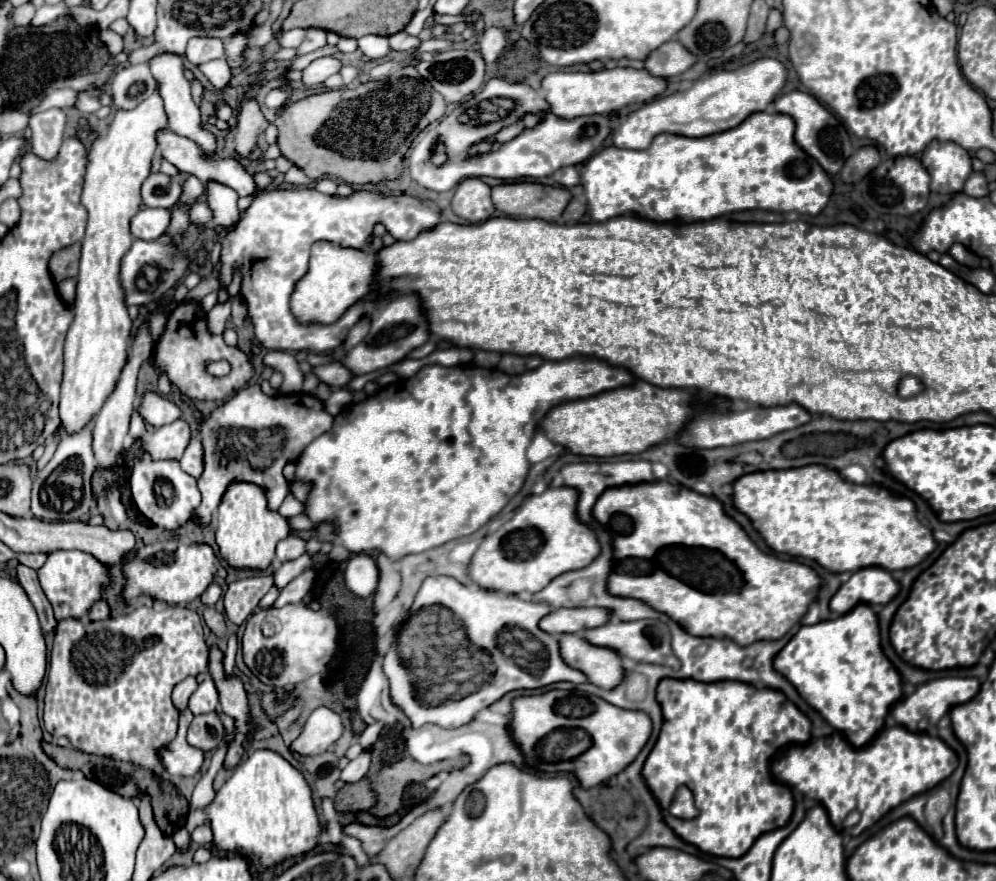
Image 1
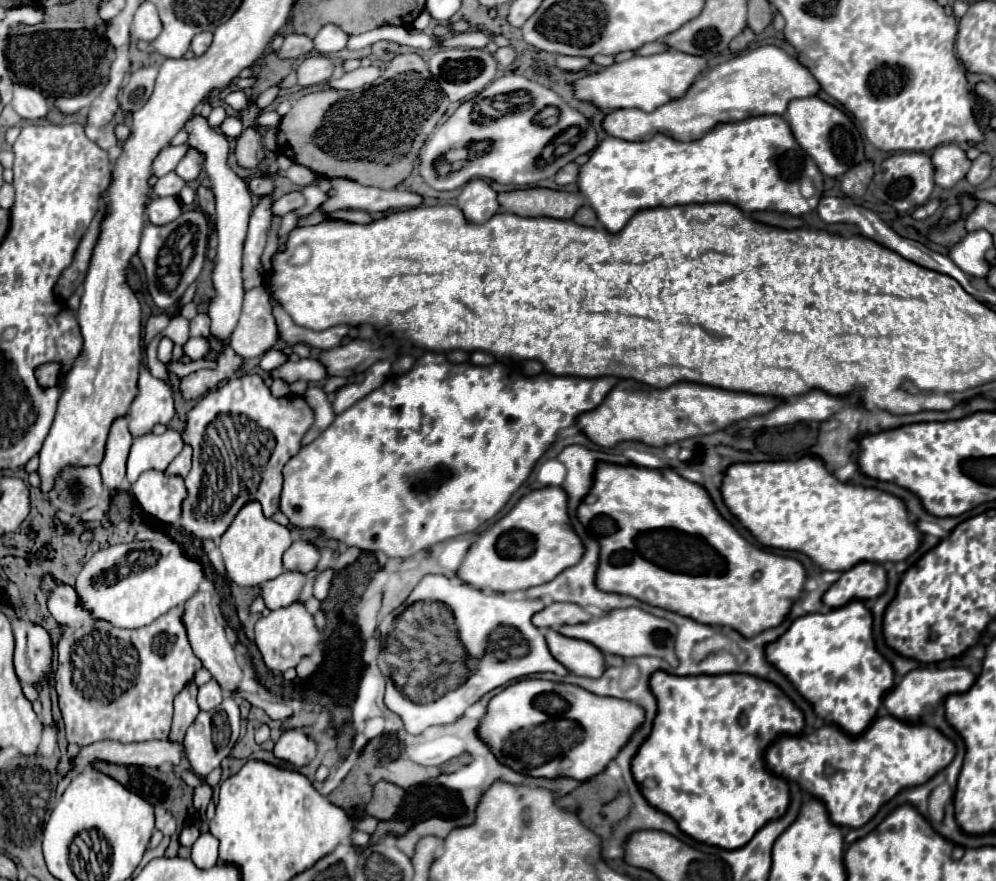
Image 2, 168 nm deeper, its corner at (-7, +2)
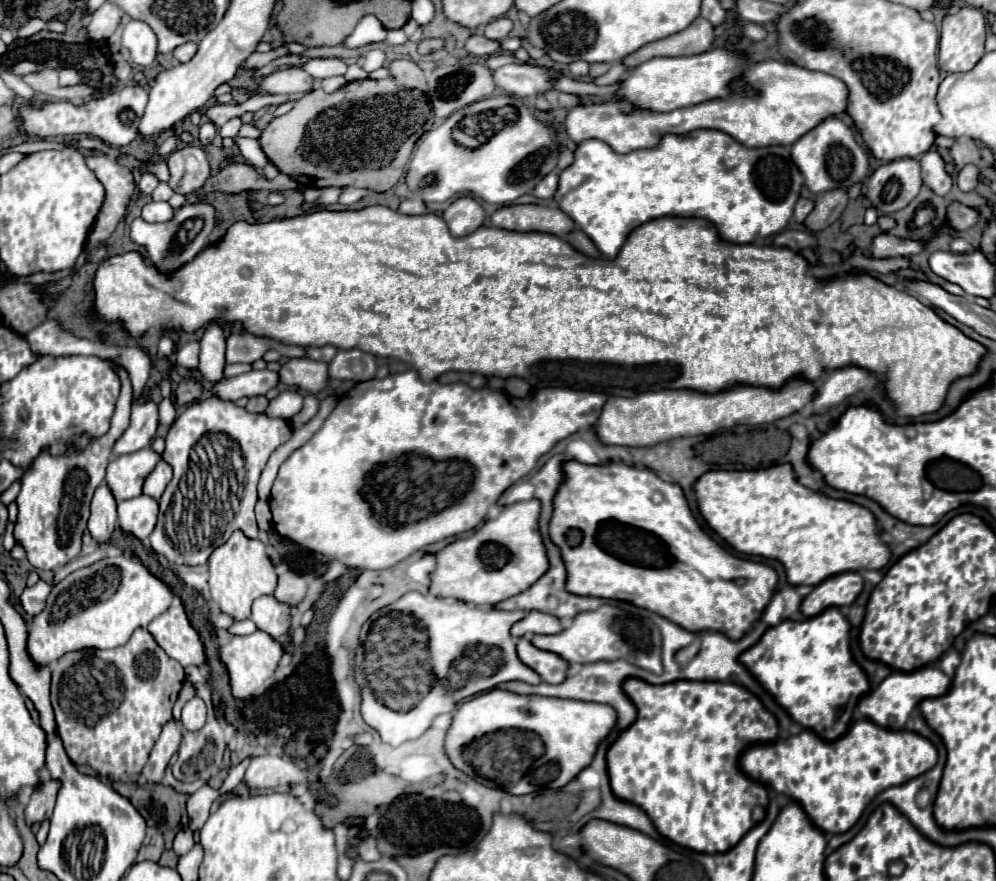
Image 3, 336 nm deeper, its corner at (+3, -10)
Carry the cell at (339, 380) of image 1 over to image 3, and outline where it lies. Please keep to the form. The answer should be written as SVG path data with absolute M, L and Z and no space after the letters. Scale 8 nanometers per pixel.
M263 369L263 371L249 371L237 377L225 377L221 383L215 385L213 393L221 399L237 401L241 397L255 397L265 395L269 389L279 385L279 375L275 371Z

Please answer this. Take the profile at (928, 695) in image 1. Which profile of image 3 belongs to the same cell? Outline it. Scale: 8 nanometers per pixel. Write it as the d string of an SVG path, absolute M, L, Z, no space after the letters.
M921 667L913 673L891 673L885 681L881 681L871 693L867 693L857 709L869 717L873 723L893 729L893 731L901 731L905 729L907 719L911 717L913 709L923 701L923 699L931 699L931 697L939 697L945 695L951 689L951 679L939 669L939 667Z

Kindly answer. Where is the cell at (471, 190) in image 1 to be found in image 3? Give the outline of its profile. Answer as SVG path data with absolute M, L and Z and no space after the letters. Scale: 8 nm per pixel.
M459 197L447 207L443 219L449 225L451 235L465 237L483 225L485 209L473 197Z

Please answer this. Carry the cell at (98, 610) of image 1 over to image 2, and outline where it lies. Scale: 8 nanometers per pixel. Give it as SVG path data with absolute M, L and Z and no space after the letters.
M57 583L47 599L47 609L61 625L71 627L75 623L89 623L89 615L77 607L77 595L71 585Z

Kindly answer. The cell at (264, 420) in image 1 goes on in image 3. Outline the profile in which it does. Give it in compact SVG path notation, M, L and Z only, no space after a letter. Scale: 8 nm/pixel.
M217 395L187 407L165 437L163 461L173 467L173 481L159 499L159 521L151 533L151 549L169 561L185 559L189 565L201 565L237 529L257 539L257 481L271 453L289 437L291 425L285 419L249 413Z

